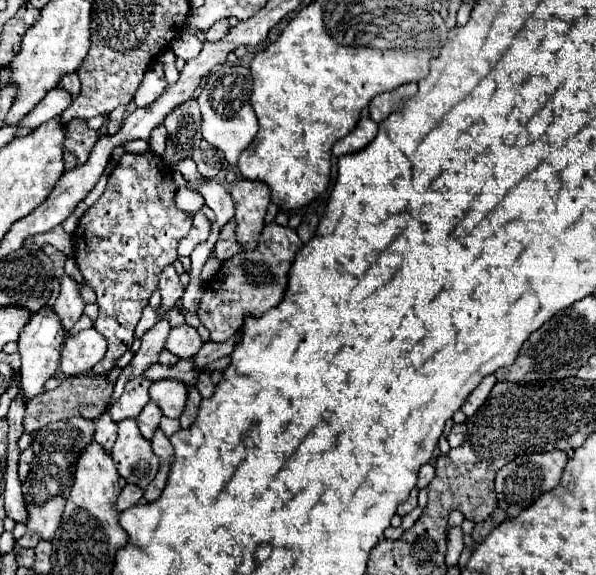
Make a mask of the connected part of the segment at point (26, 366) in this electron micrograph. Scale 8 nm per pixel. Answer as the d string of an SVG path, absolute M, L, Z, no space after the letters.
M42 308L38 314L30 318L30 322L22 330L22 340L18 340L20 356L22 356L22 402L28 404L34 396L44 392L44 384L48 378L52 378L58 372L60 364L60 348L64 342L64 328L58 322L58 316L52 314L52 310Z

